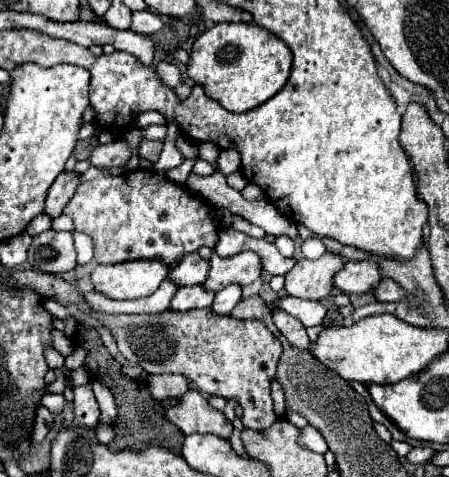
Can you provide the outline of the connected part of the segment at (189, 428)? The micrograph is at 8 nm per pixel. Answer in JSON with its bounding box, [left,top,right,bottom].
[166,390,234,440]

